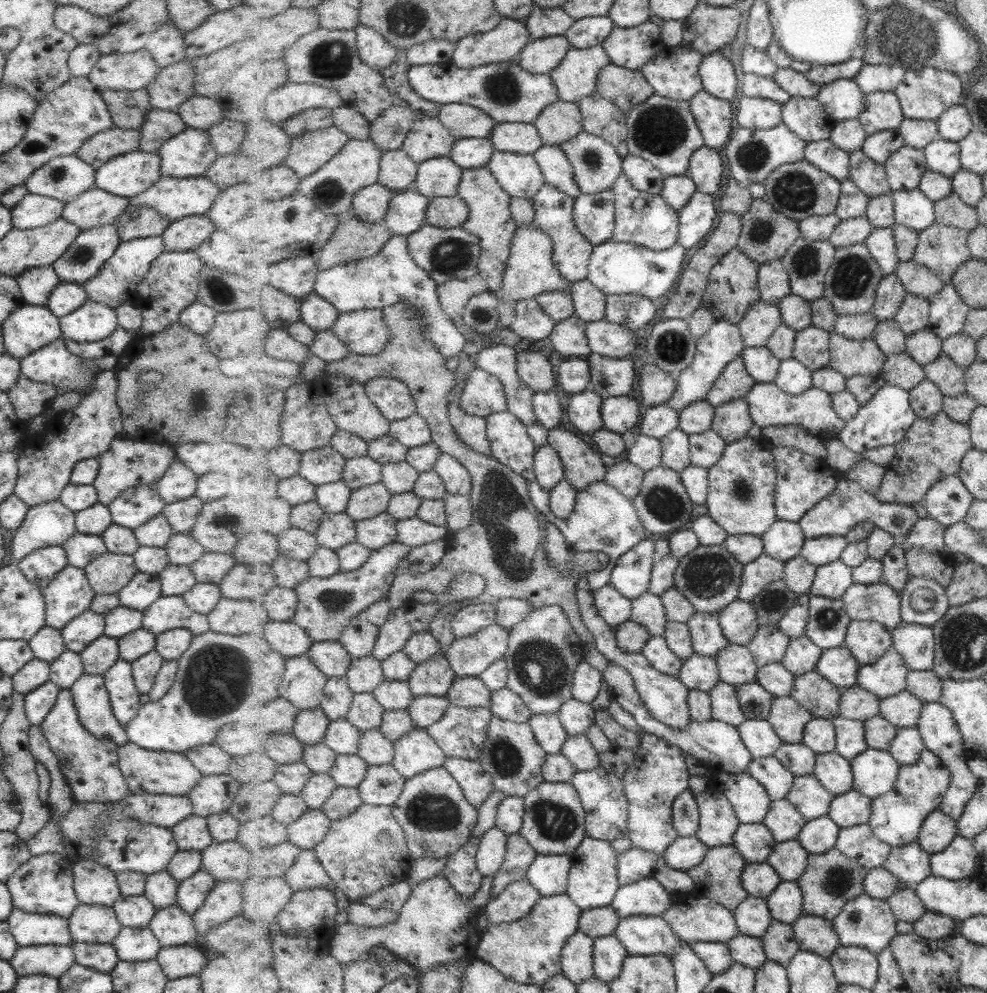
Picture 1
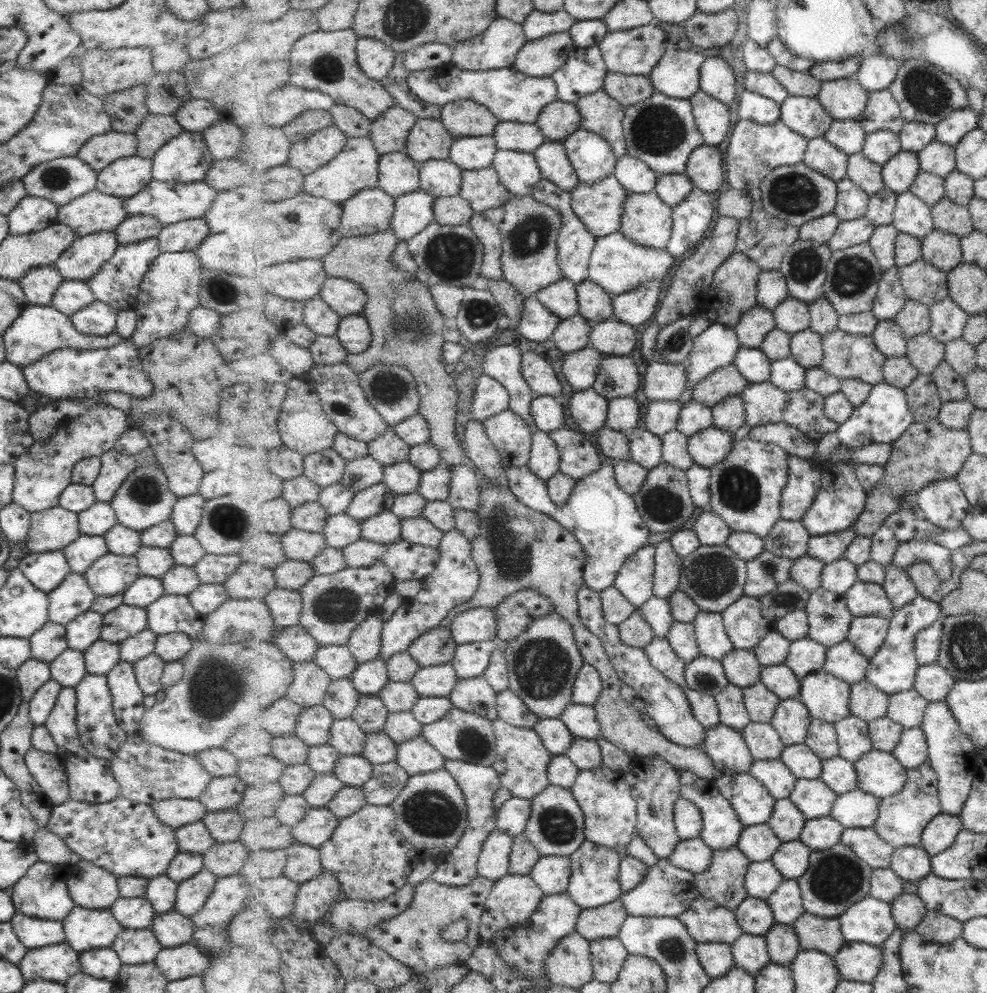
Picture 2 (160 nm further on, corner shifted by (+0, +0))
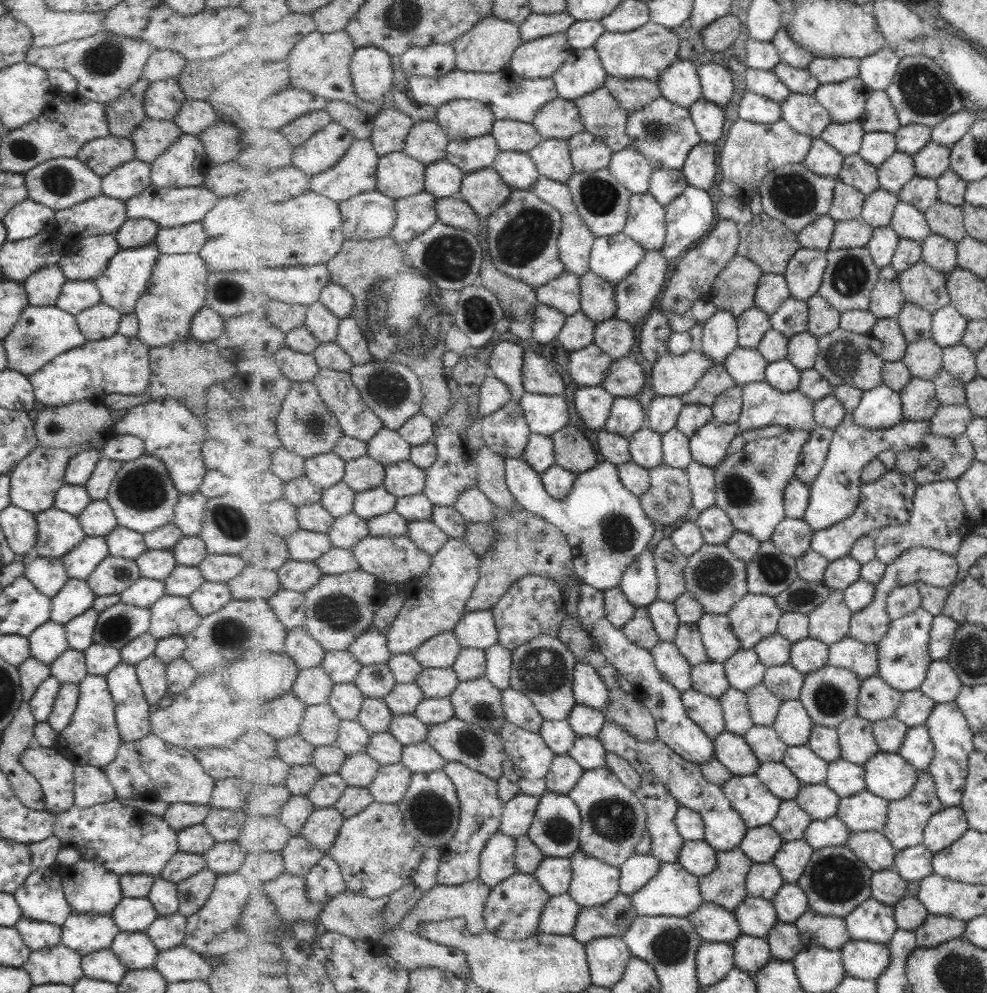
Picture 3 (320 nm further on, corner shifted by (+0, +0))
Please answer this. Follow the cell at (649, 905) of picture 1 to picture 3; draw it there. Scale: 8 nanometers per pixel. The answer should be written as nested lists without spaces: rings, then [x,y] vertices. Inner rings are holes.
[[[679,862],[661,864],[659,874],[630,897],[641,916],[680,916],[685,918],[697,911],[705,901],[700,888],[700,878],[689,873]]]

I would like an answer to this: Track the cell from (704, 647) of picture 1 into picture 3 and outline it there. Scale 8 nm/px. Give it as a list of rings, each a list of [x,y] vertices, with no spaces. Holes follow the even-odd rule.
[[[705,613],[698,625],[711,660],[726,663],[742,648],[729,616]]]

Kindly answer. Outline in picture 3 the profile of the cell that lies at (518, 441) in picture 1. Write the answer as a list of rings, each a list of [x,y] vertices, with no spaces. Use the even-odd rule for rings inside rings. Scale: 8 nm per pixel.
[[[514,399],[493,415],[483,416],[478,431],[489,448],[506,458],[523,459],[532,435],[522,404]]]

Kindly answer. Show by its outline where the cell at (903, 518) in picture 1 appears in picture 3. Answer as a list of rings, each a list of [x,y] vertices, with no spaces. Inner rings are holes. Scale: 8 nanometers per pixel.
[[[853,412],[848,414],[835,429],[830,455],[818,478],[810,487],[810,503],[804,519],[810,524],[811,529],[815,533],[827,530],[855,514],[862,498],[862,472],[867,464],[877,459],[883,451],[892,450],[899,453],[905,452],[908,448],[915,448],[926,440],[928,432],[930,432],[930,421],[919,422],[907,418],[893,428],[872,431],[857,424]]]

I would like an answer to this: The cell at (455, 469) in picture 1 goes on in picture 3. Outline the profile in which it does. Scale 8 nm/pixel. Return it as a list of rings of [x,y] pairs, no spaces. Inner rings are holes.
[[[476,484],[457,499],[454,506],[466,522],[485,522],[490,525],[494,522],[496,510],[495,504]]]

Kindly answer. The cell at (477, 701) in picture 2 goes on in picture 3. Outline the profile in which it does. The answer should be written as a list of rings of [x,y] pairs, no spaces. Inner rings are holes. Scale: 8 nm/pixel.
[[[486,676],[460,681],[450,696],[457,718],[495,733],[508,721],[502,698],[502,690]]]

